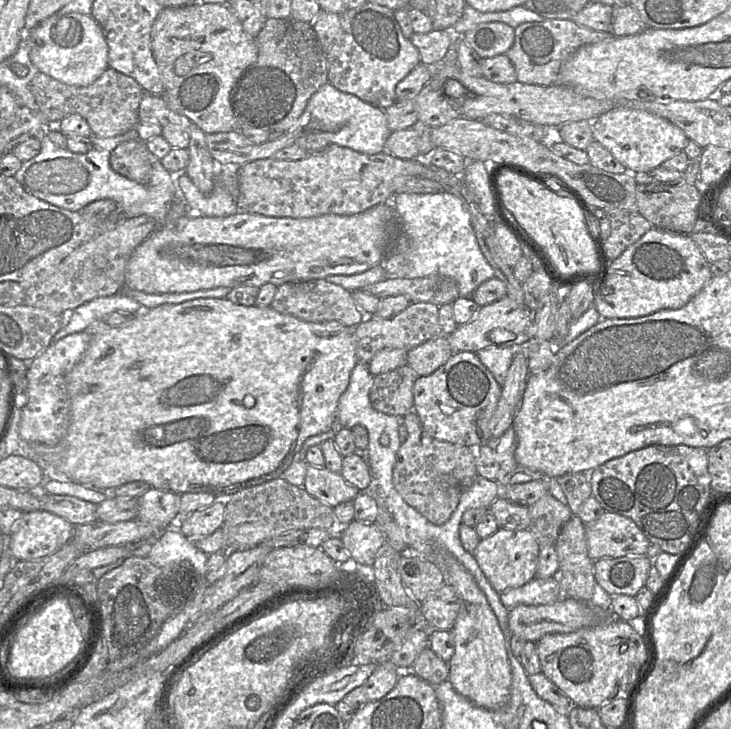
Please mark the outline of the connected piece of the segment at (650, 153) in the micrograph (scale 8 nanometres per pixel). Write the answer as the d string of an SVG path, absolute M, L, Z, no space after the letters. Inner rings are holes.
M614 108L592 121L593 137L621 164L633 172L648 172L678 155L689 138L675 124L643 109Z

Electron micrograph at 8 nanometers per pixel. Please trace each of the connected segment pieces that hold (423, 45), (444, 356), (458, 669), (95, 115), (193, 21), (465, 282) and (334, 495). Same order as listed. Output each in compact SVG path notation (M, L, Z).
M434 29L428 33L414 33L410 40L419 51L421 63L434 66L441 63L455 37L448 30Z
M439 336L407 350L407 365L417 376L428 376L443 366L454 354L447 336Z
M443 549L433 552L434 563L458 594L461 605L453 627L449 630L454 641L454 654L448 661L448 682L460 695L475 705L496 710L505 706L510 698L512 668L508 658L505 635L486 596L473 576L450 553Z
M110 67L96 81L85 87L64 84L38 72L30 82L30 91L39 113L47 122L56 125L70 114L79 114L87 121L92 135L100 138L119 136L135 128L144 93L133 78Z
M187 3L180 7L164 7L152 25L151 46L163 81L163 91L159 96L172 111L186 116L206 134L239 131L230 94L242 72L257 59L258 47L255 37L244 31L227 4Z
M400 193L394 194L390 202L401 220L402 233L397 247L389 257L378 265L382 265L388 278L419 278L431 275L453 278L458 285L459 296L471 298L475 289L483 282L495 277L494 270L483 255L474 233L469 212L462 201L452 193Z
M308 465L304 489L313 497L330 507L346 501L353 501L360 492L348 483L340 473L332 472L325 466Z

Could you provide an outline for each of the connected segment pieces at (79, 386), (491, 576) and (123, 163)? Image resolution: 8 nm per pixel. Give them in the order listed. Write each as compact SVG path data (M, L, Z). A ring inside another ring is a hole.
M198 298L177 304L163 304L143 310L121 327L101 327L91 337L82 358L66 376L66 390L71 401L71 420L65 436L55 445L28 443L21 439L19 455L39 464L47 475L69 479L84 486L111 492L118 486L144 481L150 487L180 494L211 492L217 498L247 486L257 485L282 473L298 458L304 442L315 435L336 431L336 413L340 396L349 385L350 375L358 363L353 328L337 321L307 322L276 311L271 306L243 306L225 298Z
M498 529L493 535L480 540L473 556L491 586L498 593L503 593L535 579L540 549L539 543L529 529Z
M128 140L116 146L109 157L111 168L142 185L151 179L151 164L146 141Z

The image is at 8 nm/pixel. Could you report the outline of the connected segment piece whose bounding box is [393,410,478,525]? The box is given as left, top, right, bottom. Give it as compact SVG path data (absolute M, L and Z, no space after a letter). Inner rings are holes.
M414 410L401 418L408 437L401 443L393 469L393 485L404 501L435 525L449 520L465 487L478 476L476 448L456 445L431 437Z

